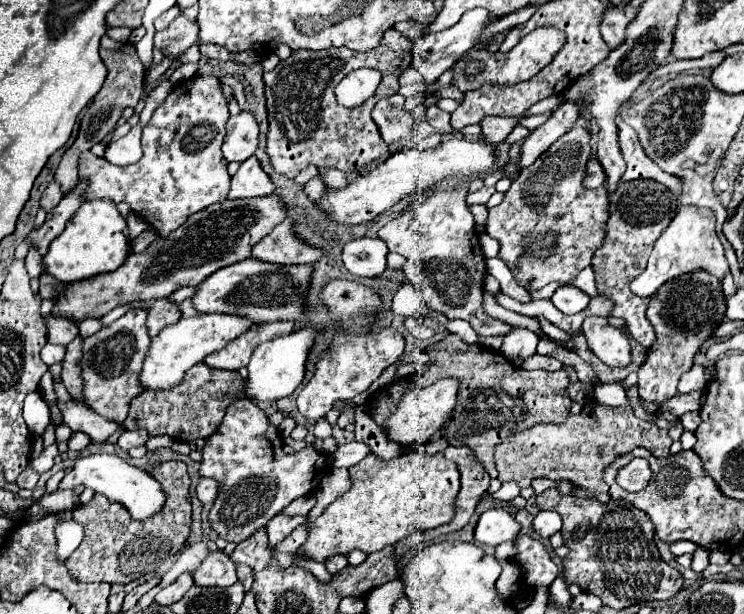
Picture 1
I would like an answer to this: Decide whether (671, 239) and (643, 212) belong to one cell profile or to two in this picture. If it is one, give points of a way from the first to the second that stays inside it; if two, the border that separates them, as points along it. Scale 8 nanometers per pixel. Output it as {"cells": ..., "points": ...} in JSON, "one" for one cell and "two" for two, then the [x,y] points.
{"cells":"two","points":[[634,279],[647,268],[648,258],[654,244],[662,235],[662,232],[671,224],[671,221],[677,214],[679,205]]}

